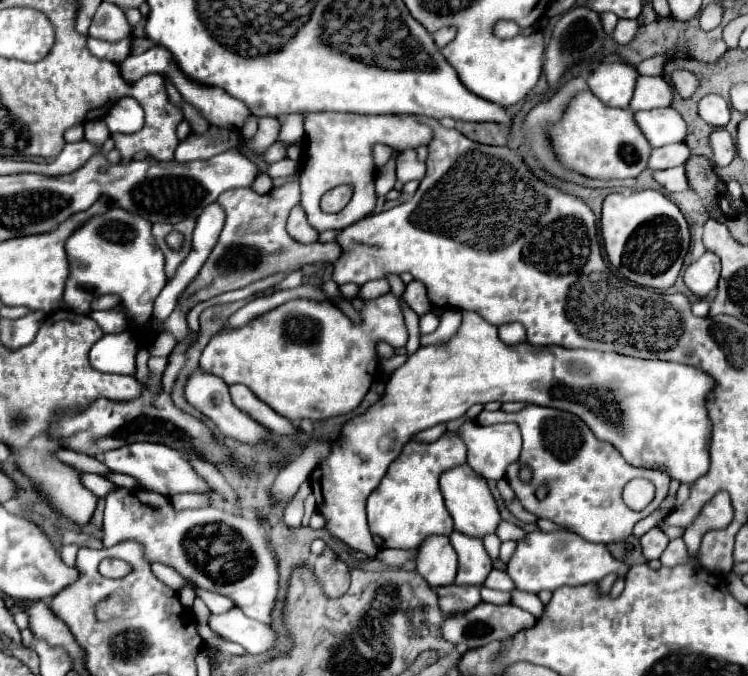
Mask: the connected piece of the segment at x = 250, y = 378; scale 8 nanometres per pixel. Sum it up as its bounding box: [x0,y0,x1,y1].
[201,293,407,421]

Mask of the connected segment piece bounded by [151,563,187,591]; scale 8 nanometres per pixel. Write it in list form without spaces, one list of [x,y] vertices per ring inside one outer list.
[[[151,563],[151,571],[153,571],[153,575],[155,575],[159,581],[163,581],[165,585],[169,585],[169,587],[175,589],[175,591],[183,589],[185,583],[187,583],[187,579],[181,577],[181,575],[179,575],[173,567],[169,567],[169,565],[163,565],[163,563]]]

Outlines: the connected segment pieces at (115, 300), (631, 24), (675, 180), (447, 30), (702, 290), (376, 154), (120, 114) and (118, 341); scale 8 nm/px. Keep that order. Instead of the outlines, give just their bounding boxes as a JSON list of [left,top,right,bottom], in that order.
[[91,295,121,311],[613,19,639,45],[653,167,689,193],[433,27,457,47],[683,251,721,297],[373,144,392,168],[104,96,145,134],[91,333,135,375]]

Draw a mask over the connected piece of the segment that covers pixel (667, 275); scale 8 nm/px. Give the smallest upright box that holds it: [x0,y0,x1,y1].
[601,189,691,291]

